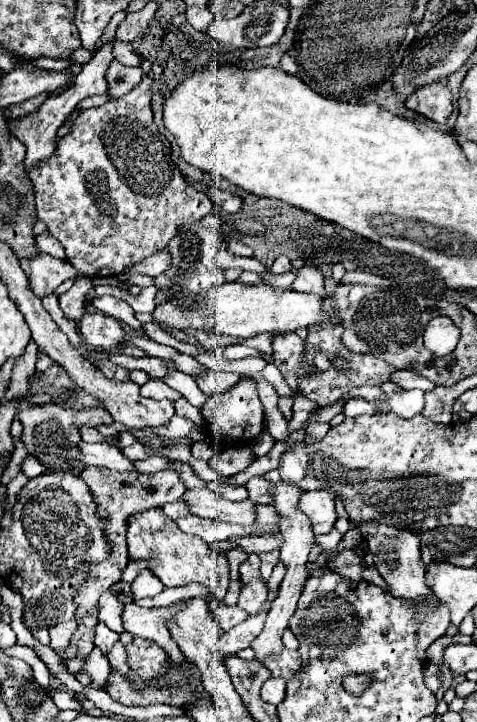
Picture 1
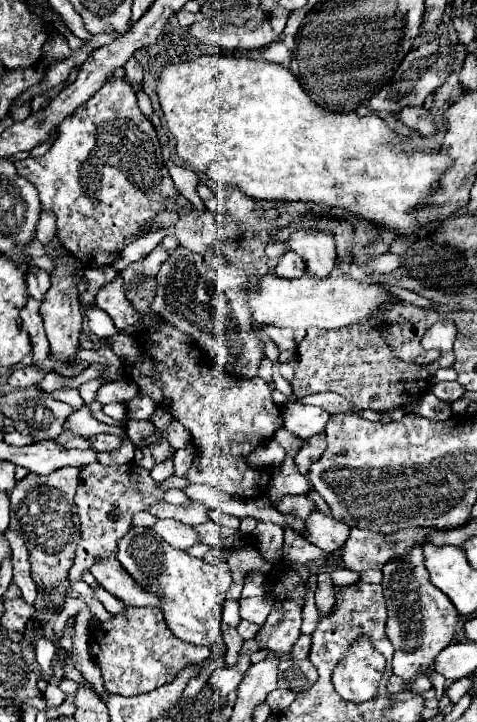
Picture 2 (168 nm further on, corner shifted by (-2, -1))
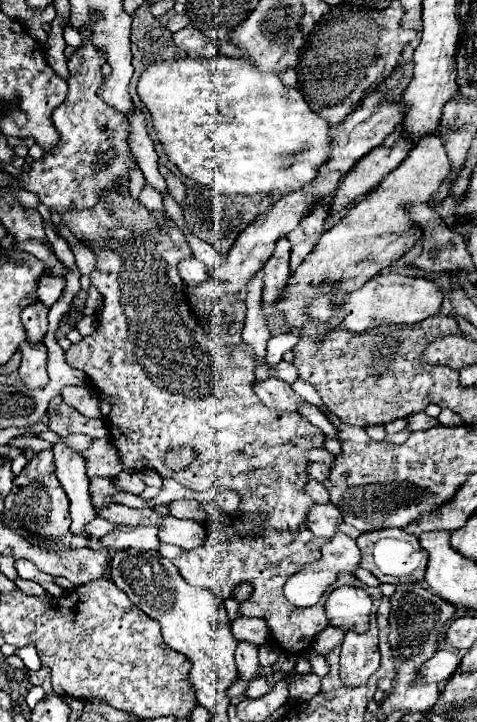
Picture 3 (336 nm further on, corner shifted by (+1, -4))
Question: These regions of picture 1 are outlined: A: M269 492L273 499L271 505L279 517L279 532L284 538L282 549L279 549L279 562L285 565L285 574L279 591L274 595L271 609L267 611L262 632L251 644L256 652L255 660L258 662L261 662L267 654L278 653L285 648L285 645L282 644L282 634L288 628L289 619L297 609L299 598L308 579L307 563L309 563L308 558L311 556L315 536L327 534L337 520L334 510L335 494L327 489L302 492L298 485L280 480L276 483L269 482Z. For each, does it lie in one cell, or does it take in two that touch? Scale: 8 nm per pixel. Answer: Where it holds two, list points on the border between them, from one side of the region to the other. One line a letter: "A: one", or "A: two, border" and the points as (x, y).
A: two, border (303, 492), (299, 497), (297, 506), (309, 519), (310, 529), (315, 535)

